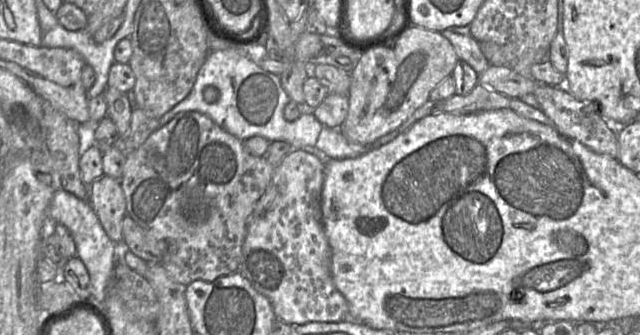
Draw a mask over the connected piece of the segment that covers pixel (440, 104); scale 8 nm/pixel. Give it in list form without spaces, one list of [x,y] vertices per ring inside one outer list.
[[[478,83],[467,95],[456,95],[440,100],[428,100],[408,117],[400,133],[416,121],[432,114],[472,114],[502,108],[510,108],[511,98]]]

